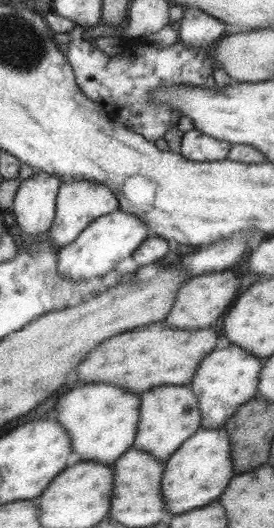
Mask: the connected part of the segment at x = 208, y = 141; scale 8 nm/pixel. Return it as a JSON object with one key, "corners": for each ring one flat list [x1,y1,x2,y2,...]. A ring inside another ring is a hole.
{"corners":[[193,128,183,134,180,154,196,162,223,161,229,155,232,143,215,139]]}

